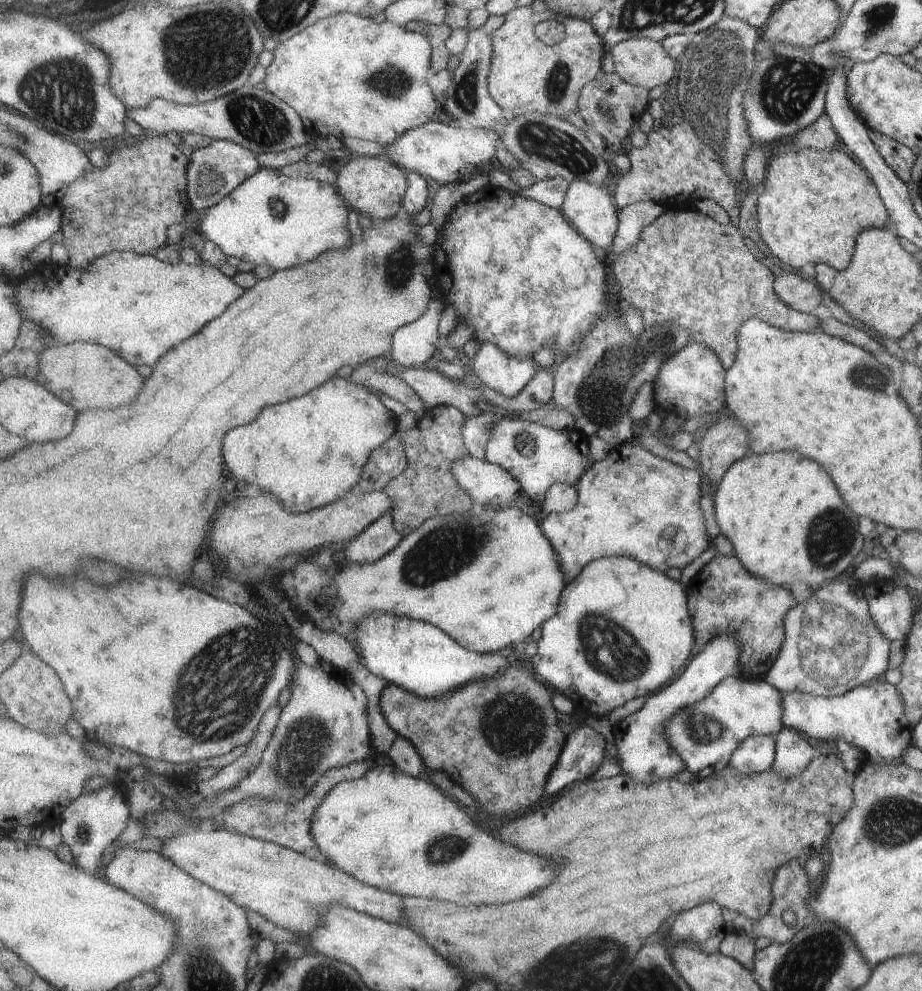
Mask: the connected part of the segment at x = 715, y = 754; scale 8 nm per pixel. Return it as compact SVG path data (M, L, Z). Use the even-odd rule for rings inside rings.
M727 677L698 703L679 711L666 724L669 742L696 778L719 773L744 738L753 735L773 737L782 728L780 692L762 677Z

